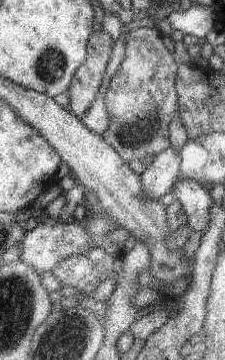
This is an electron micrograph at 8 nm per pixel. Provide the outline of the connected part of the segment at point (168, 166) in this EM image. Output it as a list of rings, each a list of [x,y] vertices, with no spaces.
[[[168,147],[164,152],[155,156],[154,161],[148,167],[140,168],[141,181],[147,197],[160,200],[163,195],[173,192],[174,186],[180,178],[180,165],[180,150]]]

